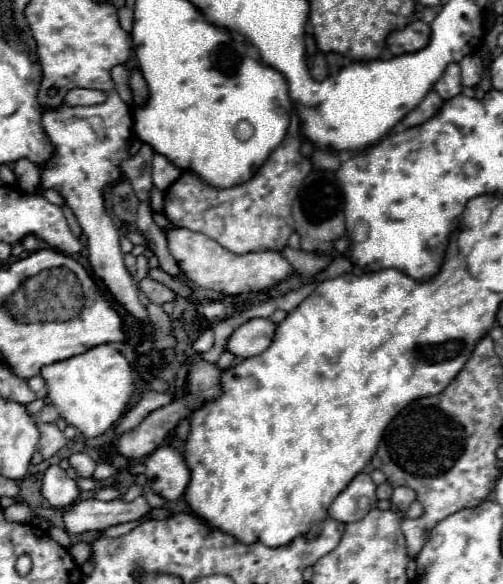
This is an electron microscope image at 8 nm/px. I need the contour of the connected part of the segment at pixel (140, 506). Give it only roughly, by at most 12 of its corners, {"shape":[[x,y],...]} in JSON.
{"shape":[[145,497],[77,501],[63,511],[67,533],[105,531],[149,511]]}

